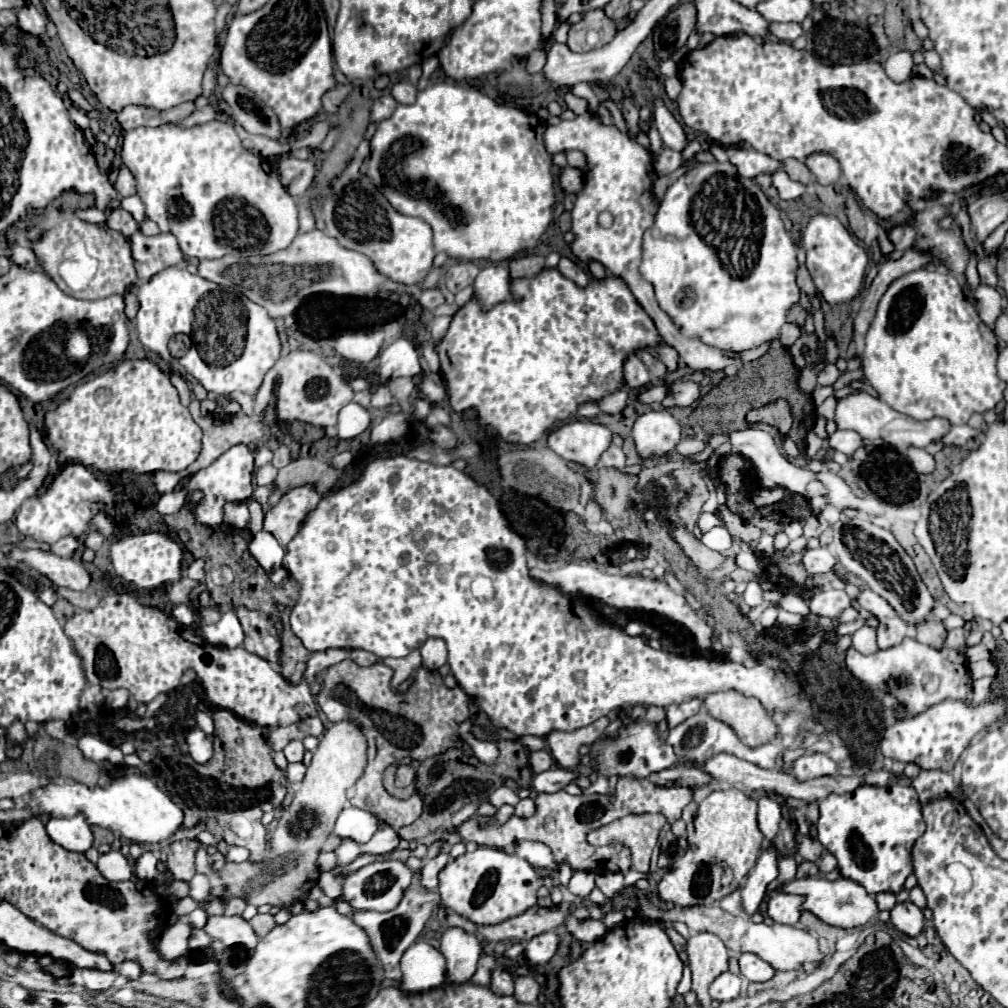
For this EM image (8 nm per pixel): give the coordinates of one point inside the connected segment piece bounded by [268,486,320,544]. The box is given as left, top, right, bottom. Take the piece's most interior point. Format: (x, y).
(284, 523)

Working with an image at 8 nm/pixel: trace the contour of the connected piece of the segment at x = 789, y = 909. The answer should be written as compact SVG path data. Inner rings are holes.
M776 892L770 900L768 900L768 916L774 922L780 924L798 924L800 916L802 916L802 902L806 902L806 898L796 896L796 894L788 894L788 892Z

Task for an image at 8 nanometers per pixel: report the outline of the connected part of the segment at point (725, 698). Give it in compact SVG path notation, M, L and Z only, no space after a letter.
M738 690L708 694L704 698L708 712L730 724L738 738L746 746L762 746L774 742L778 736L778 726L768 710L758 702L758 698L746 698Z

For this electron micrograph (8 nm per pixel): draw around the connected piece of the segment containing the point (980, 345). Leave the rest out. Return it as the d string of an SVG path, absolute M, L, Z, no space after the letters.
M922 268L894 282L932 282L932 286L888 286L878 304L876 316L866 334L862 374L878 392L880 400L916 420L930 420L938 416L950 424L966 424L972 414L992 410L1004 398L1006 390L1006 382L1002 382L996 374L998 338L994 330L980 320L956 276Z

